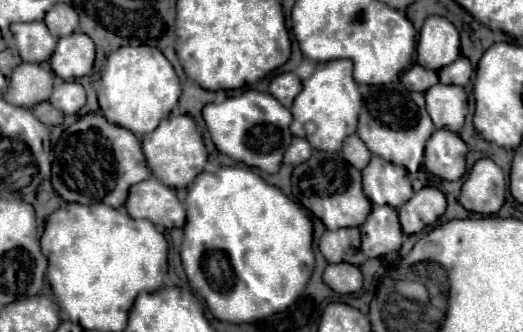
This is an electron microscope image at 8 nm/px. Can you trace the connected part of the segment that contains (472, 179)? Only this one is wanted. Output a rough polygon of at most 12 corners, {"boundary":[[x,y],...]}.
{"boundary":[[477,160],[459,202],[469,212],[497,214],[505,202],[503,170]]}

